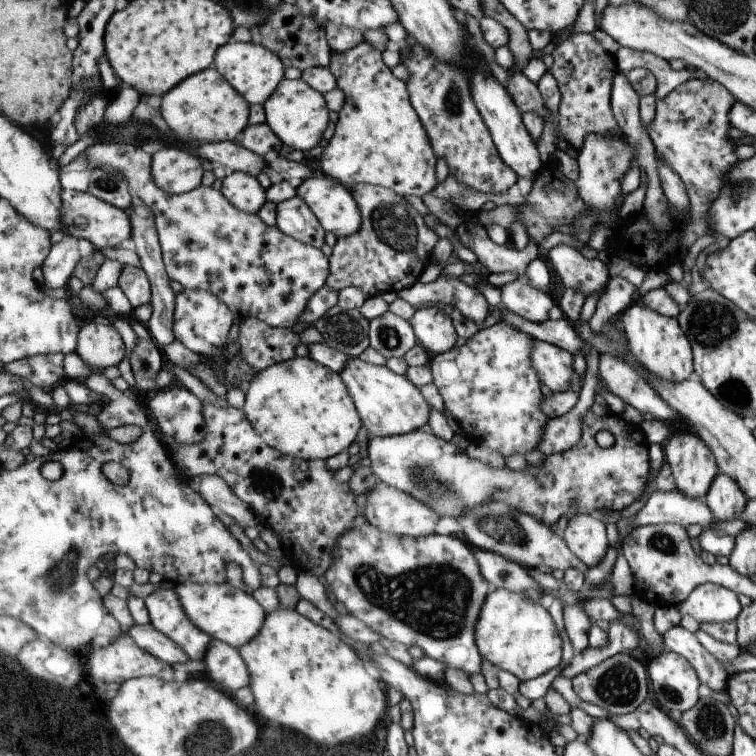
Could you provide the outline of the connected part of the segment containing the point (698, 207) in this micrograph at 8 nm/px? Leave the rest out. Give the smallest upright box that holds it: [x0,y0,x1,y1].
[648,77,737,261]

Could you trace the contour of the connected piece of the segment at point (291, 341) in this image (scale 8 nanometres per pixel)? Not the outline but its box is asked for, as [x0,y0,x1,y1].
[237,317,301,372]

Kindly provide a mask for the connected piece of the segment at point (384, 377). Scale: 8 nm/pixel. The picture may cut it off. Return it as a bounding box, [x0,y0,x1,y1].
[340,357,432,437]

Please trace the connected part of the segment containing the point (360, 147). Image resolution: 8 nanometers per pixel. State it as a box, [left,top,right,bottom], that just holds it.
[321,40,439,198]

